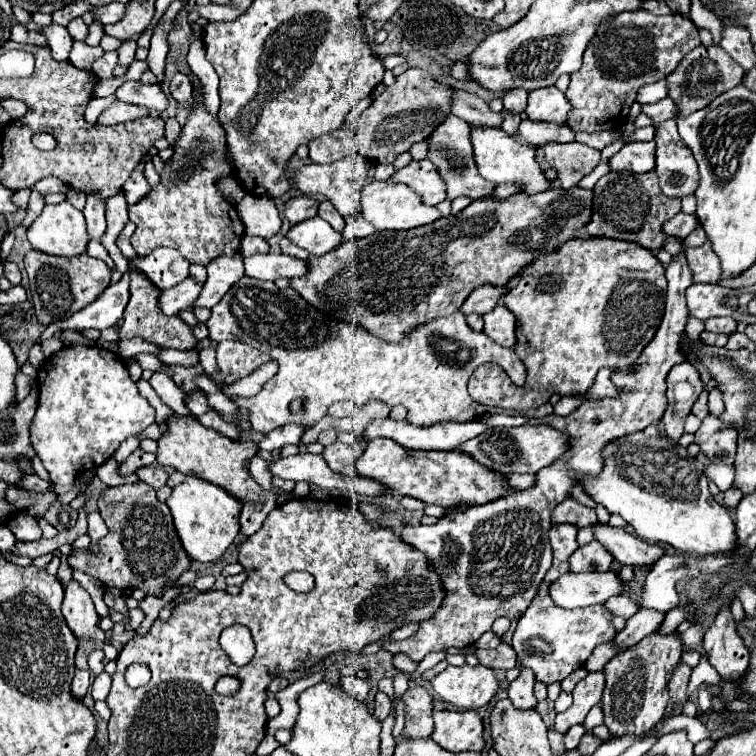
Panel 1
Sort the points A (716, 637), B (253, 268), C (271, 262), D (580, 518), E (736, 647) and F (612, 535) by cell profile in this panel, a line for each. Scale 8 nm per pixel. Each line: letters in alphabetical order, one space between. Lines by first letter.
A E
B C
D
F

